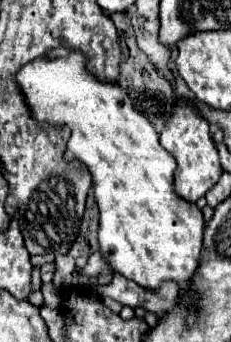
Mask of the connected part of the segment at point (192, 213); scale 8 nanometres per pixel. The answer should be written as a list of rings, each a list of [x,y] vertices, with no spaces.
[[[54,48],[46,56],[32,60],[18,72],[16,80],[22,88],[22,94],[26,96],[26,102],[30,104],[30,110],[34,112],[34,118],[50,120],[52,124],[66,124],[72,130],[66,158],[80,160],[92,172],[94,194],[100,210],[98,242],[102,254],[108,258],[114,270],[146,290],[160,290],[162,282],[176,282],[180,290],[178,296],[186,302],[192,300],[190,284],[200,264],[206,222],[202,210],[196,204],[180,198],[174,192],[174,156],[170,156],[170,152],[160,146],[158,132],[142,114],[134,110],[124,88],[120,84],[98,82],[86,70],[84,56],[66,48]]]

